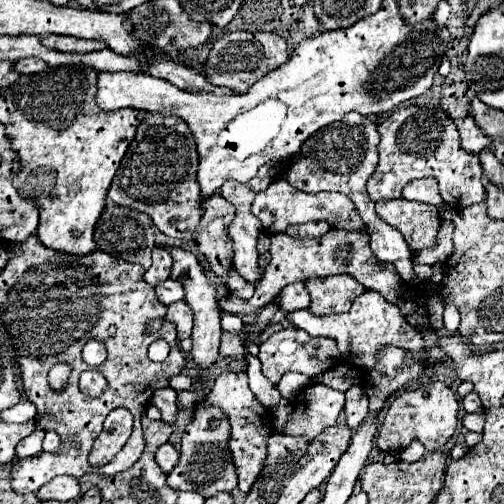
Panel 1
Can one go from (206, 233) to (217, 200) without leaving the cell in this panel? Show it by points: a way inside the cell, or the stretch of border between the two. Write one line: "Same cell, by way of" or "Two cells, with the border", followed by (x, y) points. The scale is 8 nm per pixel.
Same cell, by way of (204, 225), (214, 212)

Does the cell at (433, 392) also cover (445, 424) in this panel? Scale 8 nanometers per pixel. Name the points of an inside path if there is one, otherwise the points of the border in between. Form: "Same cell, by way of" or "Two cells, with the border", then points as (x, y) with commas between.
Same cell, by way of (439, 409), (448, 417)

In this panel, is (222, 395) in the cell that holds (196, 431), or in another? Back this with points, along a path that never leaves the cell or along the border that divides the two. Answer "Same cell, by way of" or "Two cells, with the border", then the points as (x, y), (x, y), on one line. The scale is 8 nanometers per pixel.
Two cells, with the border (202, 405), (220, 408), (230, 422), (228, 447), (231, 451), (237, 473), (237, 487)

